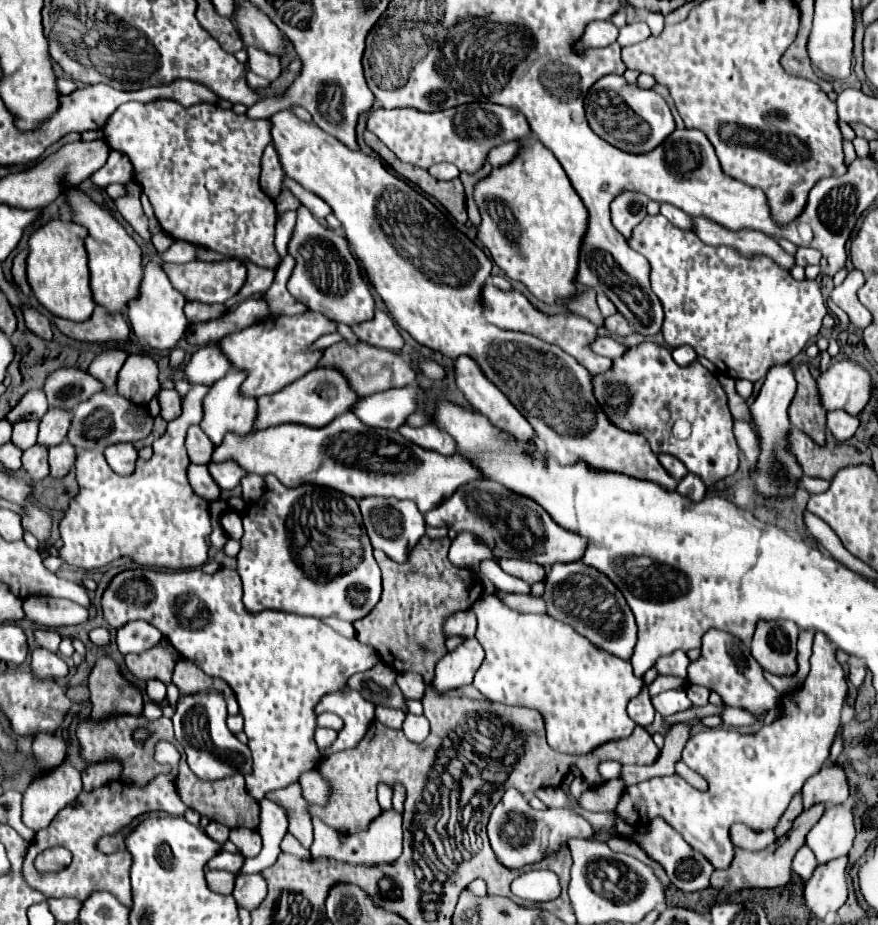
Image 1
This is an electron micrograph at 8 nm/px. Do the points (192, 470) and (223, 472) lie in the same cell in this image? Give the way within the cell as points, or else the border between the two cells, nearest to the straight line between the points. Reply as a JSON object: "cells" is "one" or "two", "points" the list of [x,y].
{"cells":"two","points":[[207,465],[209,475],[211,475],[213,481],[215,481],[215,483],[219,485],[219,487],[222,490]]}

